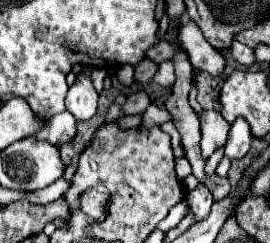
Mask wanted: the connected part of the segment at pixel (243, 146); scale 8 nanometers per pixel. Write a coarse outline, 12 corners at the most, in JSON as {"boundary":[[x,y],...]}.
{"boundary":[[236,118],[226,140],[226,156],[242,158],[250,150],[252,132]]}

